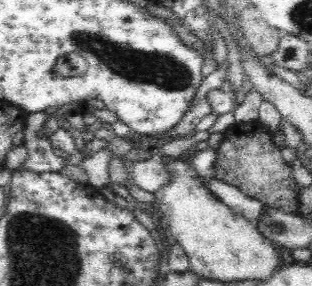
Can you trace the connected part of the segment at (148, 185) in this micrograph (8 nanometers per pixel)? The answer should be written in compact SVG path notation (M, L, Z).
M154 149L153 155L143 162L135 162L132 170L133 182L143 190L155 194L167 181L171 180L165 167L164 157Z

